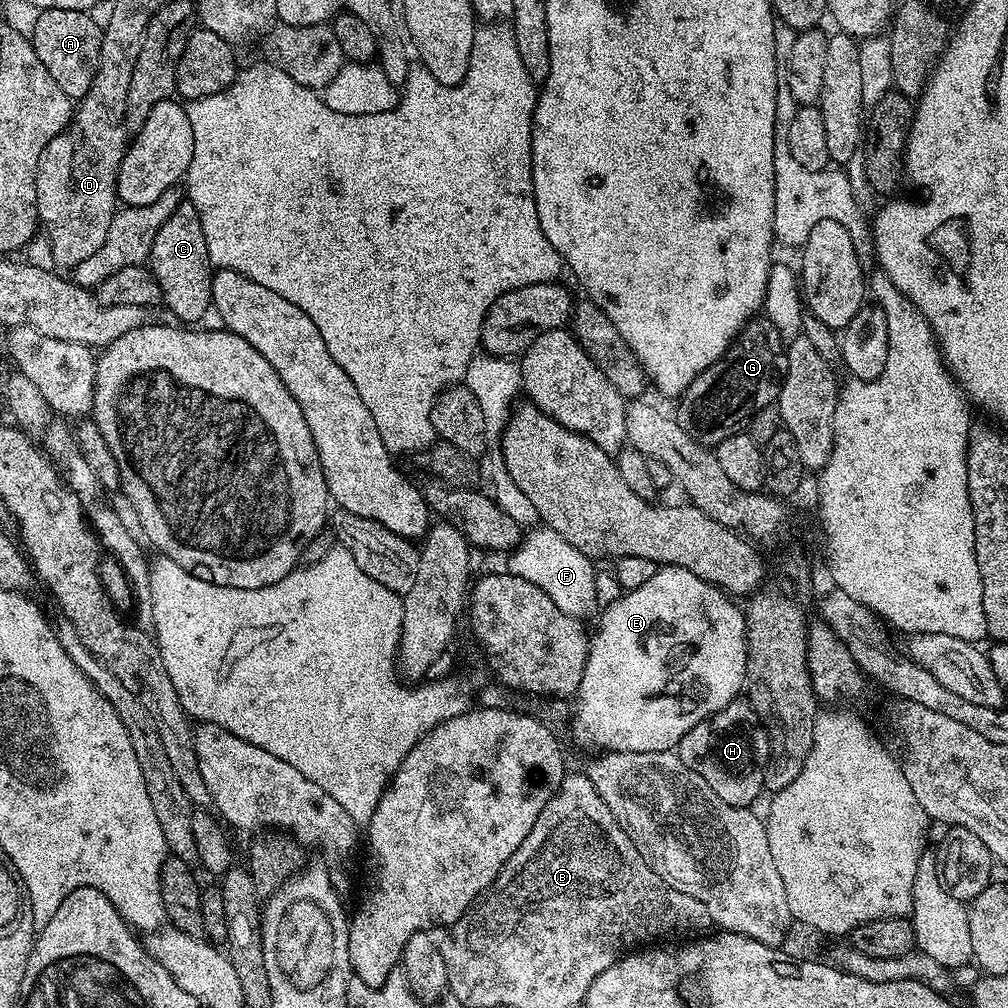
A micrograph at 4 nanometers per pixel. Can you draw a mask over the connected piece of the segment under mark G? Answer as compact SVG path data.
M765 318L749 320L748 325L738 333L731 346L728 347L724 357L711 364L706 370L702 370L698 374L698 378L694 378L690 382L688 389L679 396L680 413L675 413L675 420L698 443L705 446L718 445L726 438L745 431L748 427L748 421L751 420L755 412L779 401L780 388L784 384L787 361L786 342L780 337L774 325Z

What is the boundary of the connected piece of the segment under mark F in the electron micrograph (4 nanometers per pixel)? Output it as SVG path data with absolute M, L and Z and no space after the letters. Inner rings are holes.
M538 526L527 531L508 559L510 560L506 564L507 571L512 572L516 577L533 582L544 593L548 593L554 604L570 617L584 620L593 611L593 614L597 611L598 590L593 561L581 554L574 546L570 546L552 528Z

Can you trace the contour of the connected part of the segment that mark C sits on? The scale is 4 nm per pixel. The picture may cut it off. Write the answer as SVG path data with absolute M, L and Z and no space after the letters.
M181 202L174 214L162 222L158 234L154 234L154 246L147 263L159 284L163 305L167 305L181 323L196 324L209 312L214 269L206 250L206 234L202 234L202 218L192 204Z

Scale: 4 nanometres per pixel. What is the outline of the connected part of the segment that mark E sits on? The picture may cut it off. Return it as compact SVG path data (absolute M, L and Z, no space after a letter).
M675 566L657 567L654 578L637 588L627 589L604 613L601 611L600 625L591 633L588 642L586 670L582 670L582 682L578 699L574 704L574 715L571 717L572 732L580 744L589 744L601 753L606 752L671 752L679 745L682 737L698 722L710 718L718 710L722 710L729 702L737 699L745 691L746 662L748 661L748 643L746 642L746 622L741 605L723 588L698 578L698 574L690 574L690 570Z

